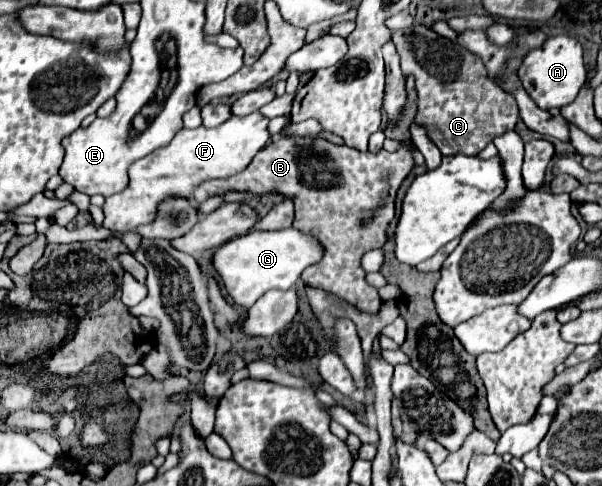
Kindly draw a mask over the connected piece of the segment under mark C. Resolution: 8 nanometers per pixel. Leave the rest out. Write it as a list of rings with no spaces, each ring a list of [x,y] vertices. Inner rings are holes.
[[[413,24],[393,32],[393,44],[401,56],[403,76],[415,78],[417,114],[413,124],[427,130],[427,136],[443,156],[479,154],[493,138],[515,128],[519,108],[515,98],[489,82],[483,62],[457,42],[439,36],[435,30]]]

